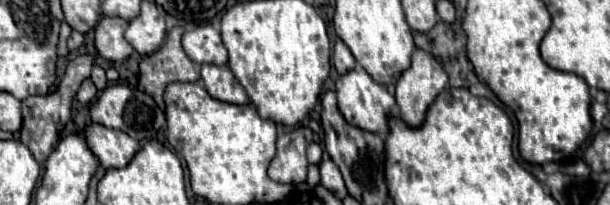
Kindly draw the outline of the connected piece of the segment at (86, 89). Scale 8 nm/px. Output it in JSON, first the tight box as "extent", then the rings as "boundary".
{"extent":[77,79,97,103],"boundary":[[[85,79],[85,81],[81,83],[79,91],[77,91],[77,101],[79,101],[79,103],[91,103],[91,101],[95,99],[95,93],[97,93],[97,89],[95,89],[93,81],[91,81],[91,79]]]}

